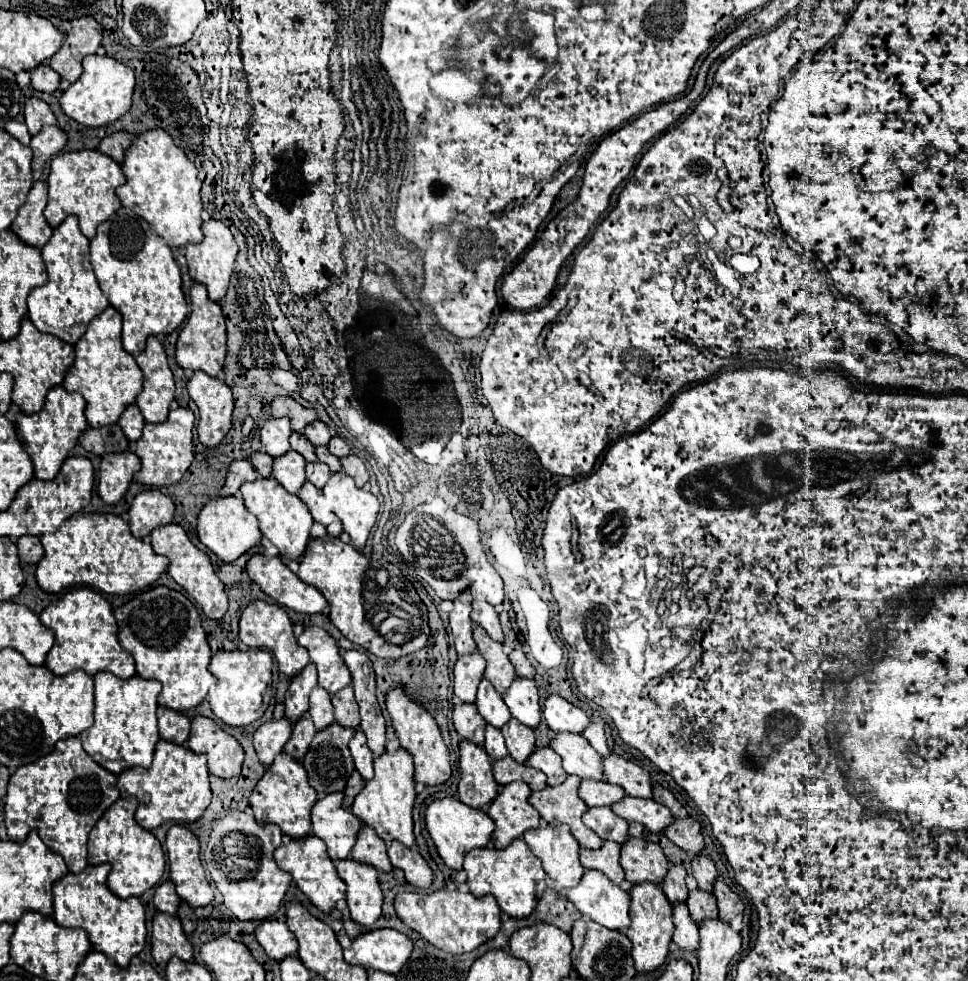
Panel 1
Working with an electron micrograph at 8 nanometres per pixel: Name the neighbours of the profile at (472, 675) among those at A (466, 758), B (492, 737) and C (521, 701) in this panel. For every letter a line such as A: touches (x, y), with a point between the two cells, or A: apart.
A: apart
B: apart
C: apart

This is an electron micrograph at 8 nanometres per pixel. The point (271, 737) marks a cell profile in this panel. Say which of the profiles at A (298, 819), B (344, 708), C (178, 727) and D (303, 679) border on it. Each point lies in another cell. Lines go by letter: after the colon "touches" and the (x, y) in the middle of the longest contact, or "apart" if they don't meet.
A: touches (275, 758)
B: apart
C: apart
D: touches (288, 720)

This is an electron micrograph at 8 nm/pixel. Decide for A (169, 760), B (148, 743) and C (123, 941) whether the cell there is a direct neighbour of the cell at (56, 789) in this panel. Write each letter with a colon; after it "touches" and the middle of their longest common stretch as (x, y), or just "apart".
A: touches (117, 786)
B: touches (93, 758)
C: touches (80, 873)

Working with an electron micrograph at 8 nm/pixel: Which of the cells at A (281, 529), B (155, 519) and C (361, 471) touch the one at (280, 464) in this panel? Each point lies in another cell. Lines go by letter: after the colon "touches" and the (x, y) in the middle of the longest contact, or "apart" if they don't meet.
A: touches (283, 486)
B: apart
C: apart

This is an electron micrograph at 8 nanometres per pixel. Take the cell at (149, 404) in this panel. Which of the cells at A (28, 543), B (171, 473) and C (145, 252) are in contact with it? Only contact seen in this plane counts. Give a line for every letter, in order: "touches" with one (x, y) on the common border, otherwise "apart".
A: apart
B: touches (159, 422)
C: touches (145, 344)

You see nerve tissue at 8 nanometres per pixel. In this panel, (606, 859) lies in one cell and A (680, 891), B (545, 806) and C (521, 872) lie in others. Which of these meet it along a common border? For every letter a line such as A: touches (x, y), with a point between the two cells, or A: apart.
A: apart
B: touches (593, 849)
C: apart

